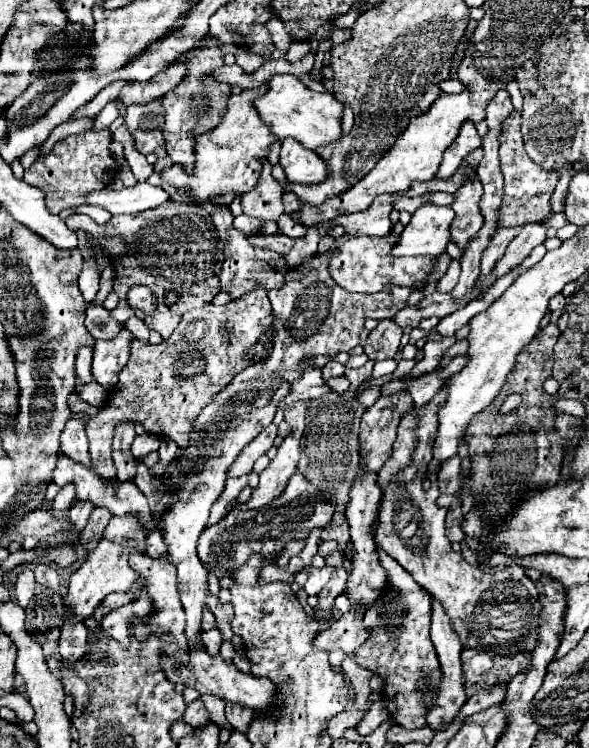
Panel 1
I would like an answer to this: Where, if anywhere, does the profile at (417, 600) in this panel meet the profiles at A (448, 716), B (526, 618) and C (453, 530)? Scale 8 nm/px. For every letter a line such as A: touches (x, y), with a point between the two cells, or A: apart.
A: touches (438, 662)
B: touches (406, 571)
C: apart

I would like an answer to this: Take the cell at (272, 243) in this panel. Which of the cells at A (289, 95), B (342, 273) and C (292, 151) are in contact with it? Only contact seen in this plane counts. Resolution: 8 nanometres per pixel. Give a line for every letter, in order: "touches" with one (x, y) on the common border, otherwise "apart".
A: apart
B: apart
C: apart

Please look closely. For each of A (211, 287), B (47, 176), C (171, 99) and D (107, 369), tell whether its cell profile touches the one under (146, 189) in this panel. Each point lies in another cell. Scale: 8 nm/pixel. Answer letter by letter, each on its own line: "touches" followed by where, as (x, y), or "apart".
A: touches (142, 211)
B: touches (93, 192)
C: apart
D: apart

